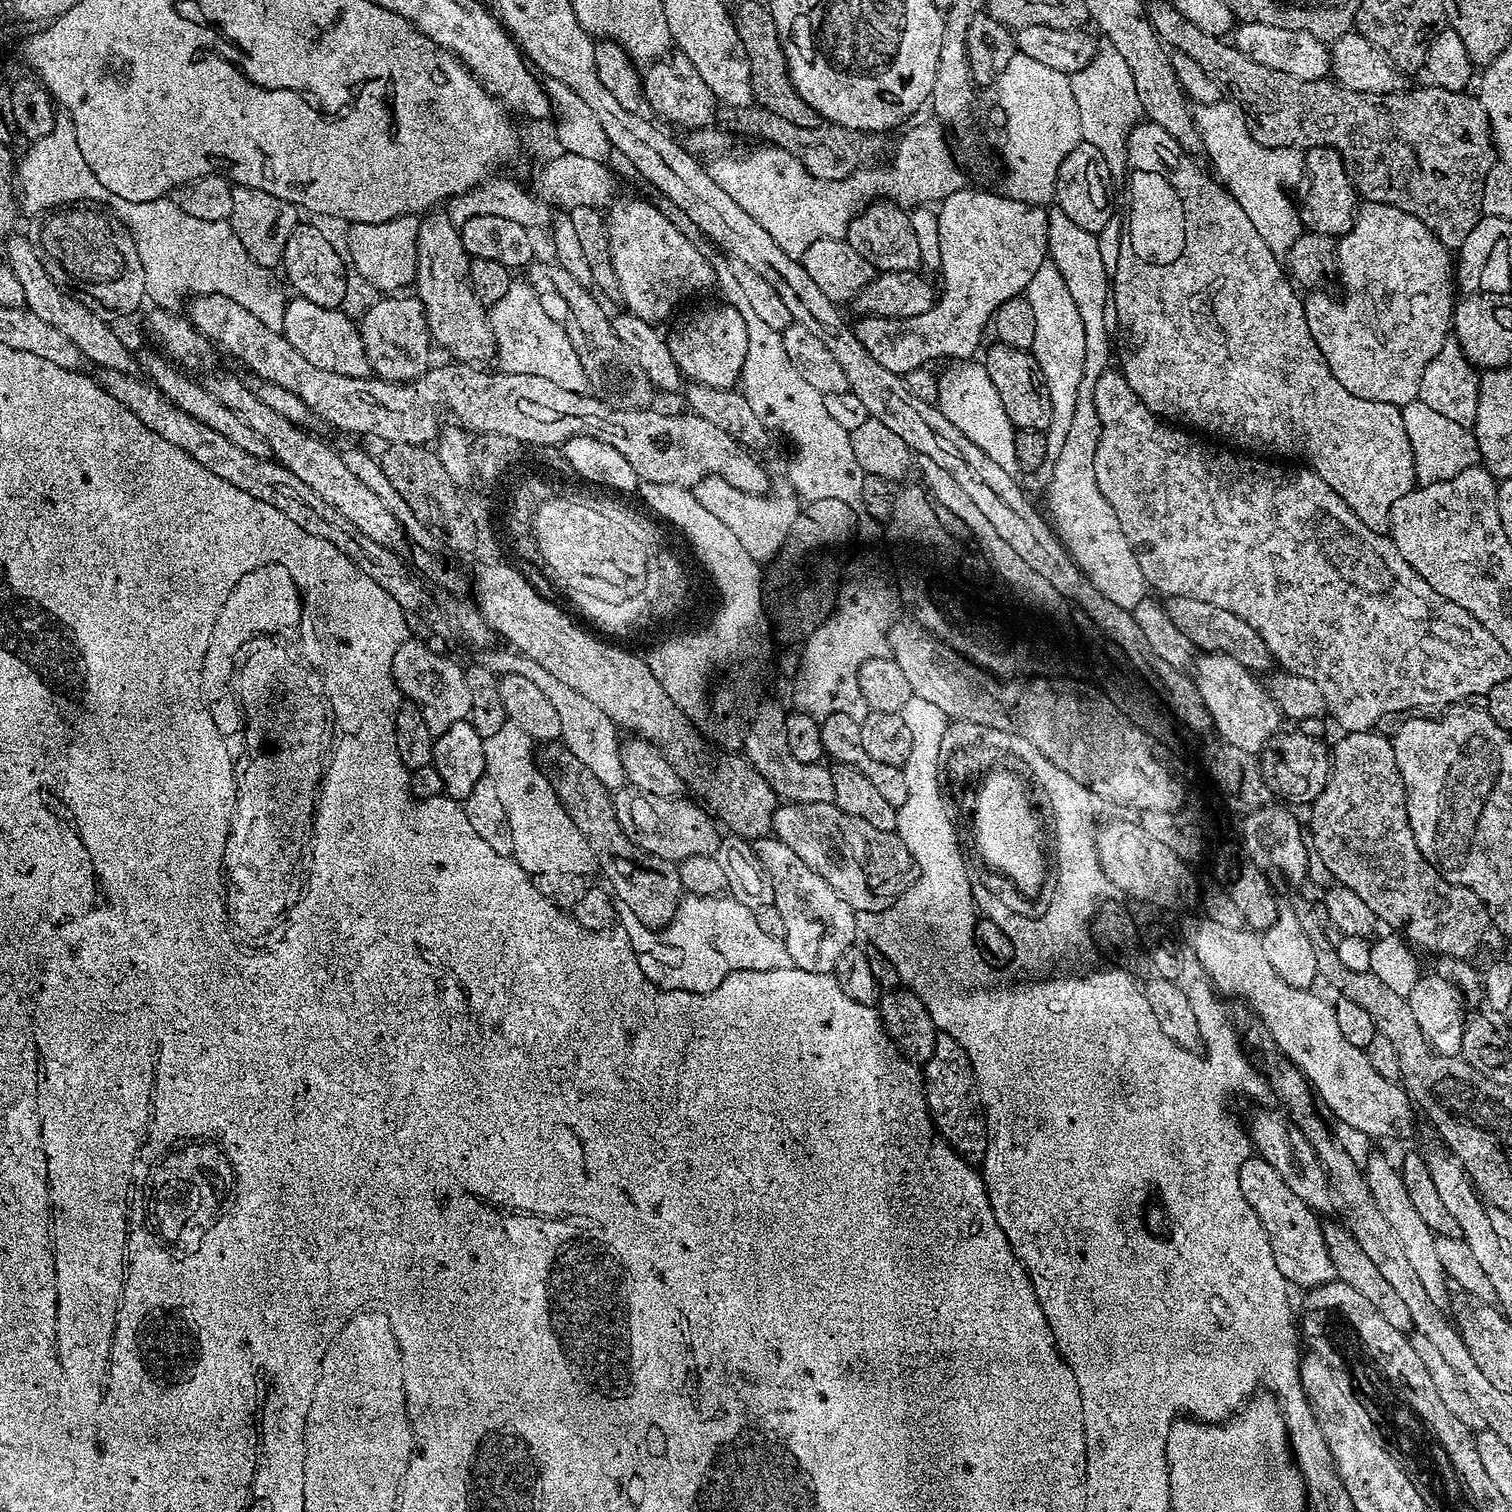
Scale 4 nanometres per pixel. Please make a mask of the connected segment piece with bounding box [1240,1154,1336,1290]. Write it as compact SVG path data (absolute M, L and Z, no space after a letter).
M1255 1154L1249 1156L1240 1171L1240 1185L1242 1198L1246 1198L1254 1214L1258 1214L1270 1238L1274 1262L1278 1262L1278 1270L1282 1270L1289 1285L1296 1287L1297 1284L1300 1290L1307 1290L1336 1279L1336 1271L1330 1262L1330 1250L1326 1250L1321 1217L1306 1206L1306 1202L1302 1202L1302 1198L1298 1198L1298 1194L1294 1194L1286 1182L1282 1182L1282 1174L1278 1174L1274 1166Z

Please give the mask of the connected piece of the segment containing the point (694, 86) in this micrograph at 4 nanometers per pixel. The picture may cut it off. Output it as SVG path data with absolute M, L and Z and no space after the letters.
M669 50L657 57L642 72L643 99L647 107L652 107L660 116L673 120L676 124L685 124L688 130L704 130L713 123L717 115L716 95L706 86L706 81L694 70L694 62L686 58L679 50Z

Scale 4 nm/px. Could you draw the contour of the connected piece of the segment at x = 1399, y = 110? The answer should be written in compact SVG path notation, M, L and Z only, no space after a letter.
M1164 2L1164 4L1149 3L1147 10L1150 22L1154 26L1156 33L1160 35L1160 40L1165 46L1171 49L1172 52L1181 52L1182 54L1189 55L1190 58L1194 58L1194 62L1198 62L1198 66L1202 66L1202 70L1218 74L1219 79L1226 85L1227 91L1228 88L1232 91L1230 93L1231 99L1239 104L1240 109L1244 111L1246 126L1248 127L1248 132L1254 138L1254 142L1258 142L1262 146L1270 146L1271 148L1299 148L1301 150L1309 148L1334 149L1346 166L1346 174L1352 180L1352 187L1356 189L1357 193L1367 203L1394 206L1398 210L1418 218L1418 222L1422 222L1429 228L1444 243L1445 248L1449 250L1459 250L1462 242L1466 242L1470 230L1474 230L1474 226L1482 219L1480 210L1482 206L1482 182L1486 182L1486 174L1490 174L1490 166L1497 163L1498 157L1496 155L1496 145L1492 142L1492 127L1488 121L1486 110L1482 106L1480 99L1473 95L1473 93L1471 96L1471 91L1455 92L1445 88L1427 86L1428 88L1416 88L1413 92L1405 90L1403 92L1391 92L1390 94L1366 94L1365 92L1355 92L1349 88L1343 88L1340 83L1332 78L1322 80L1293 78L1290 74L1282 74L1282 70L1270 70L1270 66L1262 66L1258 62L1254 62L1254 58L1246 58L1246 54L1242 54L1242 50L1238 50L1235 43L1198 30L1198 26L1194 26L1194 22L1190 22L1190 18L1178 14L1178 10L1170 2Z

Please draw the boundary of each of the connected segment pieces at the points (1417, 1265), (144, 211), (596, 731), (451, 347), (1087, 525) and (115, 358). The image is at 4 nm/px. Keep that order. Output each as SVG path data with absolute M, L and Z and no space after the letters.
M1373 1155L1366 1164L1366 1175L1370 1192L1374 1194L1374 1202L1378 1210L1382 1210L1382 1215L1386 1217L1386 1222L1390 1222L1390 1227L1394 1230L1394 1235L1398 1237L1398 1243L1406 1253L1406 1262L1414 1269L1414 1274L1418 1274L1418 1282L1430 1294L1430 1300L1434 1306L1442 1310L1447 1309L1450 1304L1450 1279L1446 1270L1443 1269L1441 1259L1438 1258L1438 1246L1436 1233L1422 1222L1418 1210L1414 1210L1414 1202L1410 1202L1410 1194L1406 1194L1406 1186L1403 1178L1400 1177L1400 1168L1392 1165L1384 1156Z
M67 118L57 119L54 130L50 130L50 134L46 134L42 138L31 141L27 145L28 153L20 160L20 169L16 172L16 180L20 183L20 208L24 212L29 212L33 218L39 217L45 210L59 208L61 206L72 206L77 202L108 202L107 207L111 209L115 216L128 228L128 233L134 238L134 242L138 246L138 258L142 258L142 270L146 270L146 290L145 297L157 308L167 308L169 310L179 309L185 298L194 296L205 296L206 294L222 294L226 298L230 298L234 302L238 302L238 306L242 306L242 310L250 310L250 314L254 314L254 318L258 318L258 322L263 322L265 326L270 326L270 330L275 332L281 331L284 327L284 306L286 303L286 295L282 289L276 285L276 280L271 271L262 266L258 266L250 258L250 254L246 254L246 250L242 246L242 242L238 242L238 234L234 234L231 223L228 220L219 220L218 222L206 222L202 218L190 218L190 214L186 214L186 210L178 210L178 206L170 198L161 198L151 200L150 202L126 202L126 198L118 198L117 196L109 196L106 186L102 186L102 182L98 182L98 178L94 178L94 170L90 170L90 166L86 166L86 158L82 158L82 150L78 150L78 142L74 134L74 122Z
M495 646L477 649L472 662L497 676L512 673L522 674L524 678L529 679L538 690L542 690L542 694L549 699L550 706L557 711L558 722L562 727L560 740L564 747L570 750L609 790L623 787L626 777L622 770L619 752L620 737L618 738L618 735L620 734L613 720L608 718L594 702L587 701L582 694L576 693L566 682L559 681L550 670L543 669L534 659L526 658L510 648L501 649L498 650Z
M432 210L419 221L416 229L416 277L414 279L414 292L419 297L425 310L425 320L428 323L428 335L432 340L436 339L453 361L461 364L479 365L480 360L491 357L494 352L492 339L492 326L490 323L489 309L474 294L468 277L468 261L470 259L467 250L462 246L459 227L455 227L452 217L447 211Z
M1055 206L1047 209L1048 214L1048 256L1056 264L1062 274L1066 287L1070 290L1074 303L1078 306L1079 317L1085 323L1085 370L1082 378L1080 393L1077 398L1077 406L1074 411L1074 422L1071 423L1070 434L1063 443L1063 449L1055 458L1052 468L1052 481L1048 484L1048 508L1052 511L1051 519L1061 540L1068 548L1072 560L1083 570L1085 576L1096 589L1109 598L1119 597L1120 576L1141 577L1141 567L1137 556L1129 544L1129 540L1120 529L1118 518L1102 496L1102 490L1098 488L1098 478L1094 476L1094 456L1098 450L1100 441L1100 419L1096 413L1096 407L1092 401L1092 391L1096 385L1096 379L1109 367L1108 355L1112 352L1112 340L1108 337L1108 320L1110 324L1110 273L1102 262L1102 250L1096 237L1096 233L1090 230L1082 230L1082 226L1068 217L1062 209Z
M13 234L3 241L3 259L8 265L8 269L18 278L18 286L22 286L24 295L23 307L29 308L42 322L50 322L54 330L59 330L61 334L66 334L78 346L79 350L89 360L98 364L99 369L110 368L119 372L131 373L137 367L138 360L126 345L120 341L120 336L107 324L105 317L99 311L93 310L88 305L77 300L71 291L60 289L46 274L44 263L40 260L40 253L37 245L31 239L28 240L19 234Z

